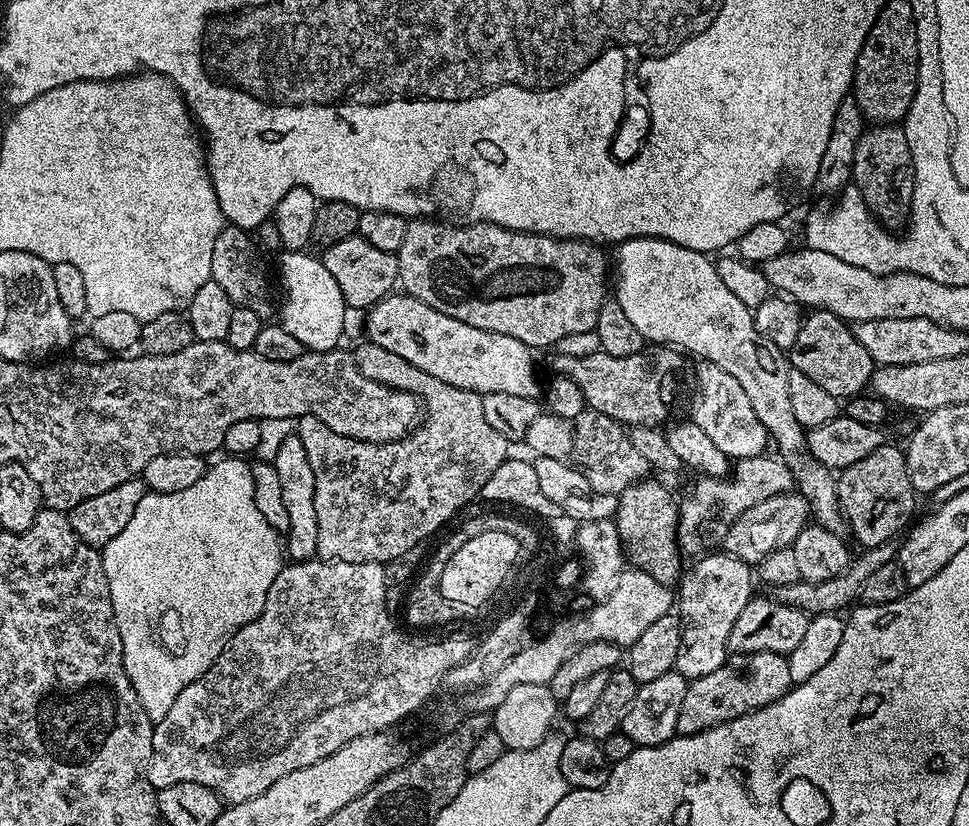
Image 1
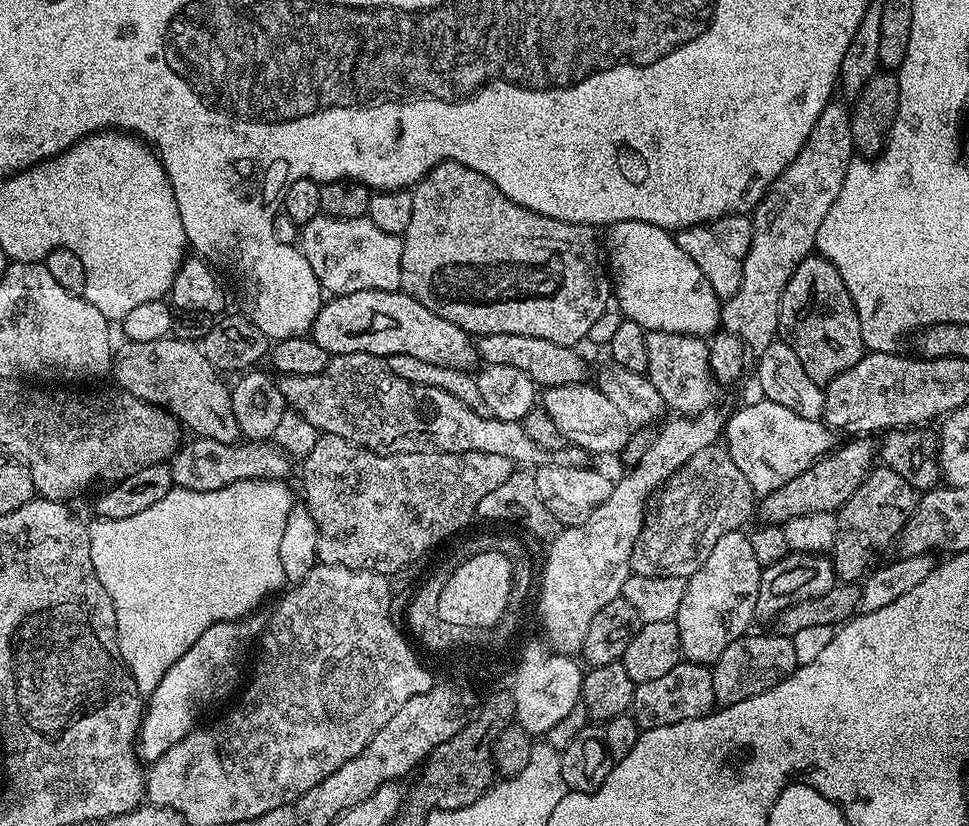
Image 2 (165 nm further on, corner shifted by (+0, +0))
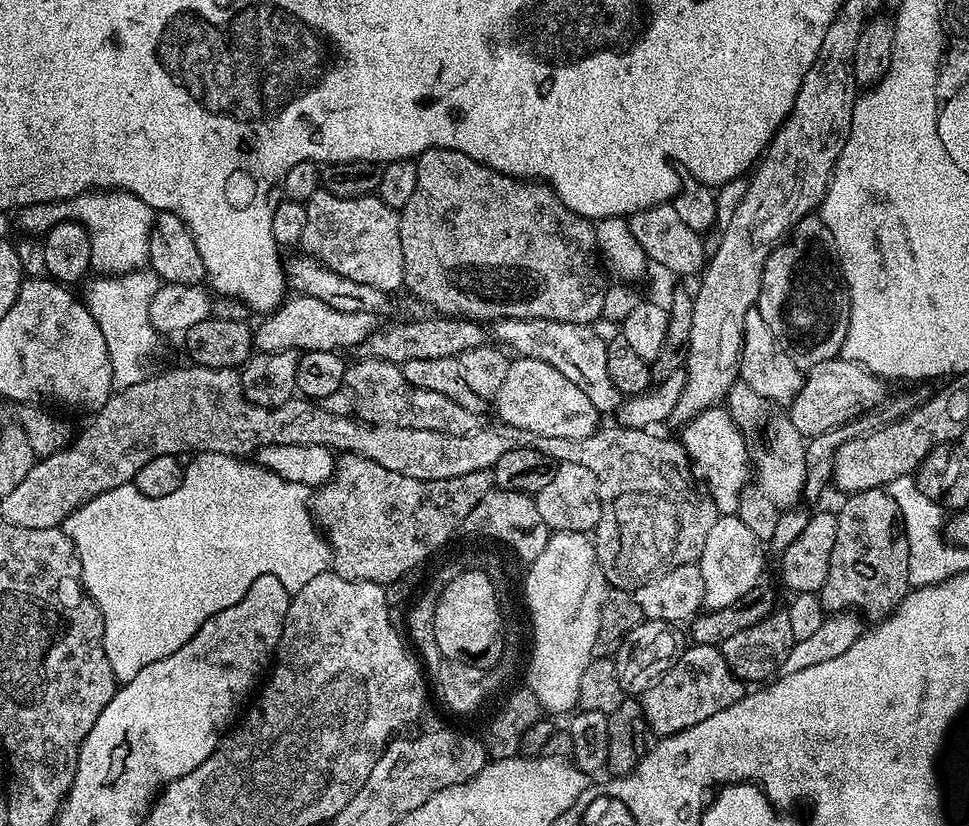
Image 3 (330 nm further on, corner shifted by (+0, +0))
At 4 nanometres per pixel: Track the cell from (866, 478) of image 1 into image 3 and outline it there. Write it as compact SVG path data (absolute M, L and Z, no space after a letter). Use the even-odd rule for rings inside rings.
M884 488L854 492L845 500L848 501L836 512L838 534L834 538L834 550L830 550L830 570L826 574L826 582L818 593L820 605L828 614L855 610L861 617L879 622L889 616L910 591L908 539L904 537L896 499Z

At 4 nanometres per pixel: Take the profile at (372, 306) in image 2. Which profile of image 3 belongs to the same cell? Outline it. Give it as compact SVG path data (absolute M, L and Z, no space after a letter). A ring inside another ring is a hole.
M293 295L275 311L267 313L260 325L254 328L254 348L256 352L309 352L310 350L326 350L335 352L363 345L368 333L373 331L373 313L343 312L334 310L334 306L326 306L326 302L318 302L318 298Z

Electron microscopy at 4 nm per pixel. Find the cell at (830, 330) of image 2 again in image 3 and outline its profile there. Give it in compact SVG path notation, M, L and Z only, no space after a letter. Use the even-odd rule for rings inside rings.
M819 215L803 216L790 233L791 238L776 245L764 267L762 286L756 299L756 309L768 323L774 338L792 355L801 370L814 367L818 362L835 360L844 351L846 330L850 318L850 298L844 273L837 263L836 247L826 222Z

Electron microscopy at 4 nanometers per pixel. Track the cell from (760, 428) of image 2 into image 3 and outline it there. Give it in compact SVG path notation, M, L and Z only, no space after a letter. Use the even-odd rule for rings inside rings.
M717 406L715 408L708 408L705 412L700 412L693 420L688 421L687 424L683 425L682 431L684 432L680 436L679 443L682 445L684 443L684 448L686 451L688 451L688 456L690 459L692 459L692 464L694 467L696 467L696 472L698 475L701 476L702 479L705 480L706 483L708 483L708 488L706 487L707 495L712 497L712 505L716 507L717 513L719 513L720 516L734 516L736 515L736 507L738 506L738 498L742 494L742 490L746 487L749 487L750 484L750 477L753 475L754 469L752 467L752 461L748 454L748 444L746 441L744 441L744 435L741 434L741 432L738 430L738 426L734 421L732 421L732 417L728 415L727 407L724 406Z

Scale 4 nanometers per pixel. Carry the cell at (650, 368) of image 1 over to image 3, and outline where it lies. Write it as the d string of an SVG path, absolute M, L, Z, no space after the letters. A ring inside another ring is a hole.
M436 316L434 320L412 320L409 324L377 327L368 333L362 345L363 355L403 366L414 358L459 358L466 350L474 350L486 342L485 328L479 321L457 316Z

